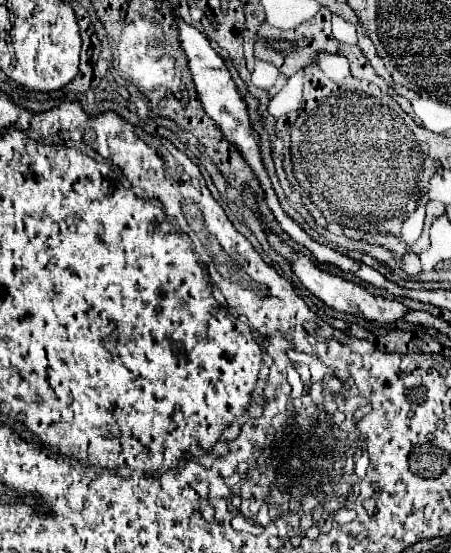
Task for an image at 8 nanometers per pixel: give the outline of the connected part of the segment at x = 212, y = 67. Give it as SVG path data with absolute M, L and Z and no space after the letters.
M176 16L176 26L178 26L178 42L180 42L180 48L184 50L184 54L186 54L186 58L188 58L188 70L190 70L190 74L192 74L194 90L196 90L198 98L202 100L204 112L214 120L214 124L220 128L220 132L224 134L224 138L236 146L236 150L242 154L242 158L246 160L246 164L252 168L252 172L254 172L256 178L260 180L260 186L262 186L262 190L264 190L266 204L268 204L268 208L272 210L274 220L280 224L280 228L282 228L282 230L284 230L294 242L306 246L306 248L314 254L314 258L316 258L318 262L332 264L332 266L336 266L338 270L342 270L342 272L352 272L352 270L354 270L354 264L356 264L352 258L342 256L342 254L334 252L332 248L314 242L314 240L312 240L312 238L310 238L310 236L308 236L308 234L306 234L306 232L304 232L304 230L302 230L302 228L300 228L300 226L288 216L288 214L284 214L284 210L280 208L280 202L278 202L278 198L276 198L276 192L272 190L270 178L268 178L268 174L266 174L266 170L264 170L262 158L260 158L260 150L258 150L258 134L252 130L252 126L250 126L250 122L248 122L248 110L246 110L246 104L244 104L244 100L240 98L236 86L234 86L234 82L232 82L232 78L230 78L230 72L226 70L224 60L212 50L210 42L204 38L204 34L202 34L200 30L192 28L190 24L186 24L180 16Z

